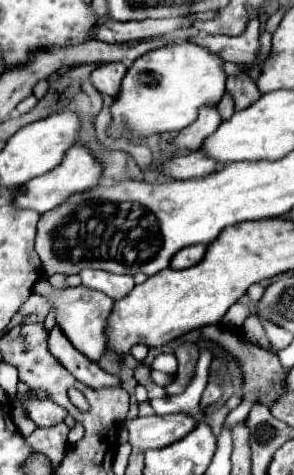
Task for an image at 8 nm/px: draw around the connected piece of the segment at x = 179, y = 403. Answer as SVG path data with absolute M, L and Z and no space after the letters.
M202 349L200 351L200 359L198 359L198 373L196 377L190 381L190 385L186 387L184 393L174 395L174 397L162 397L162 399L154 399L150 401L156 415L168 415L168 413L186 413L192 415L198 421L204 421L204 413L200 409L200 395L206 387L206 379L208 379L208 367L212 363L212 351L210 349Z

